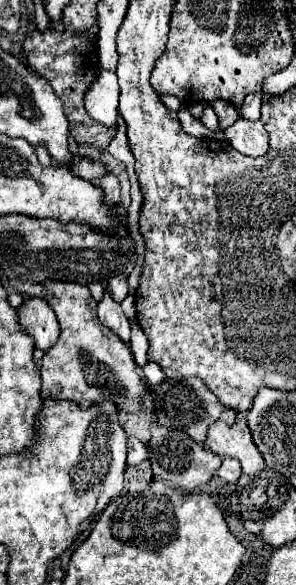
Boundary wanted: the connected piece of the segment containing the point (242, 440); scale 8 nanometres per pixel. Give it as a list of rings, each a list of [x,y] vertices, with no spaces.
[[[217,420],[207,430],[205,446],[219,456],[239,458],[245,474],[259,474],[261,470],[265,470],[263,456],[251,442],[251,432],[245,420],[237,420],[231,426]]]

